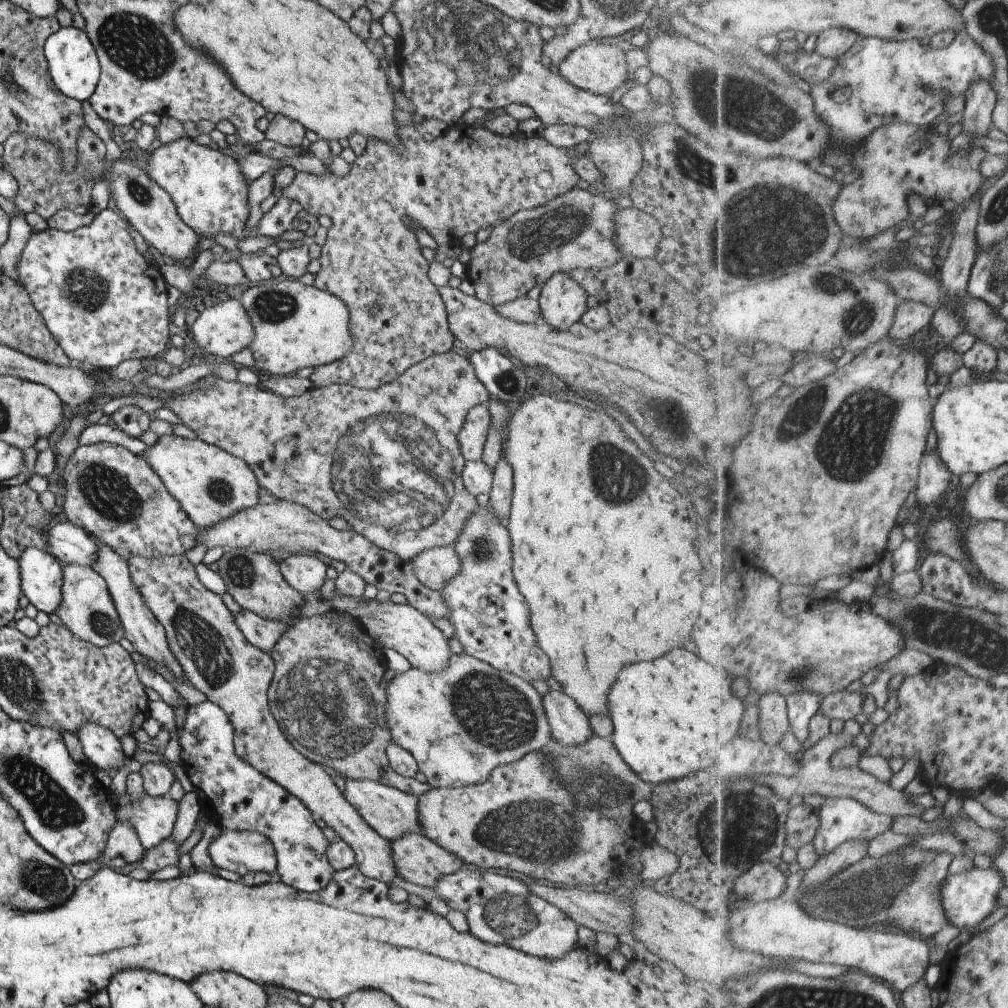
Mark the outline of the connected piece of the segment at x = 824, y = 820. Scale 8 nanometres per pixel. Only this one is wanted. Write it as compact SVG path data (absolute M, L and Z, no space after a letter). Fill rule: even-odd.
M826 797L818 813L820 814L821 824L814 838L813 846L821 858L829 855L830 852L833 852L837 847L841 847L848 840L872 841L876 836L890 832L890 828L893 826L892 816L873 812L861 801L851 797Z

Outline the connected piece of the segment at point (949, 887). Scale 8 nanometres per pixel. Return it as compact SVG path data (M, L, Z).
M977 866L962 873L949 874L942 884L941 896L944 909L951 924L959 927L974 927L985 920L997 906L999 890L1005 886L1002 874L997 869L980 869Z

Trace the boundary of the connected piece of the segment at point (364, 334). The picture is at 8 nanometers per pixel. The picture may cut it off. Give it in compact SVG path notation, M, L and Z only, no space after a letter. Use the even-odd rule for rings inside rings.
M453 124L444 133L437 137L433 137L430 142L425 142L421 137L422 132L413 127L398 126L398 135L400 136L400 148L394 149L390 144L378 141L377 139L368 139L366 142L365 150L363 154L356 155L355 160L350 164L350 171L344 177L336 177L333 173L325 171L323 174L314 175L306 172L296 172L293 180L287 185L284 191L282 191L282 198L289 198L297 201L303 211L318 217L322 214L328 216L331 221L331 226L326 232L325 243L320 246L320 255L318 261L321 268L319 272L314 274L315 280L313 286L319 290L330 292L343 301L343 304L347 306L348 315L350 316L350 324L348 329L350 330L352 339L352 349L341 359L333 361L326 365L319 365L312 369L312 373L307 377L312 382L313 387L326 387L332 384L344 385L348 384L358 389L374 389L384 384L390 383L398 376L401 376L407 368L425 360L427 357L434 355L435 353L446 353L452 347L454 336L448 329L448 322L446 321L446 310L444 309L443 301L438 294L438 287L436 287L427 277L427 261L421 255L421 247L417 243L413 232L403 225L403 216L409 218L409 220L415 221L418 225L425 229L426 232L435 238L439 236L445 236L447 232L447 226L457 226L457 216L461 218L461 232L465 232L465 226L463 226L463 220L467 220L467 232L477 232L481 228L487 228L488 226L493 228L497 222L501 222L513 216L517 211L527 210L530 208L543 206L546 202L549 202L552 198L562 195L569 189L575 188L575 184L579 182L579 176L573 171L573 162L581 155L586 154L588 149L588 142L578 143L572 147L556 147L545 141L540 134L534 134L529 137L523 136L521 132L517 131L515 136L501 136L487 129L474 128L470 130L463 124Z

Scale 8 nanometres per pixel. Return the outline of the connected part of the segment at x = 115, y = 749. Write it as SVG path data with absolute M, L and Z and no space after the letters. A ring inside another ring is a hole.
M85 723L76 732L87 763L98 770L119 770L129 758L121 748L119 739L95 723Z

